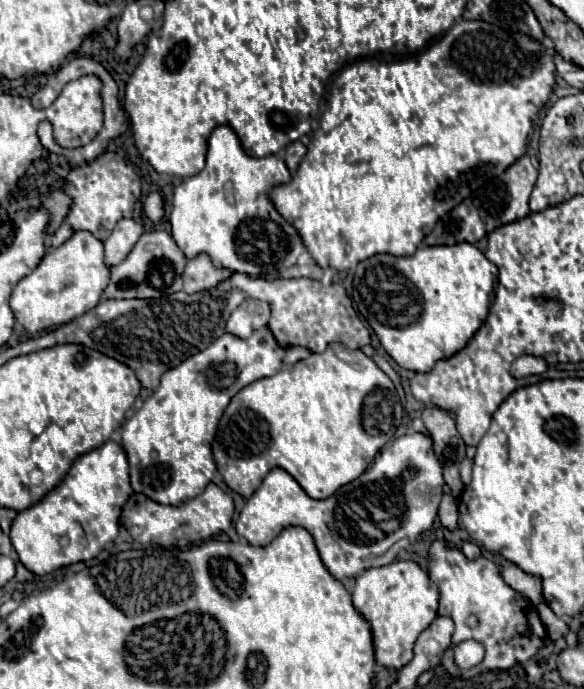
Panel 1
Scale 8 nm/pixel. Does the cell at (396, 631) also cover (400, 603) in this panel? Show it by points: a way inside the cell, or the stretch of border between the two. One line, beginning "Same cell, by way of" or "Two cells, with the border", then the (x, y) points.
Same cell, by way of (397, 619)

